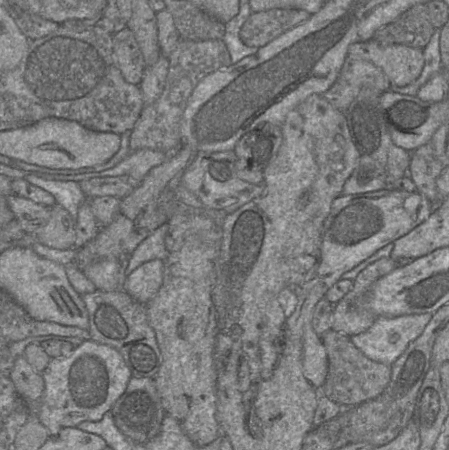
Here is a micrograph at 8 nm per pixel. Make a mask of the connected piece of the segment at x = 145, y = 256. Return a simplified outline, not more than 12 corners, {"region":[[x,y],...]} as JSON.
{"region":[[168,224],[147,236],[130,255],[126,276],[141,264],[166,260]]}

